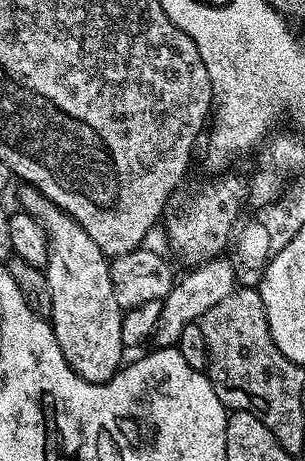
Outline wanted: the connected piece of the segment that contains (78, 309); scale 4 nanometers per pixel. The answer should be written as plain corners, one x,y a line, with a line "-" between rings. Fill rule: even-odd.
20,184
18,208
41,223
47,232
49,295
53,295
50,323
65,363
94,385
104,385
124,364
125,346
121,339
124,310
113,295
109,258
89,239
89,231
78,225
61,207
57,207
40,189

